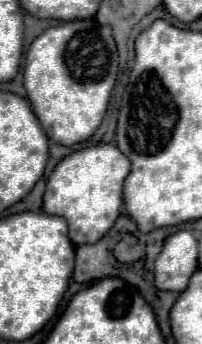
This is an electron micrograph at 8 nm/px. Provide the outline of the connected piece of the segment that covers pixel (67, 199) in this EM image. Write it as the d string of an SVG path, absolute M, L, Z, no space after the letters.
M99 143L93 147L79 149L67 157L63 157L57 163L57 167L53 169L53 173L47 181L45 195L43 195L43 211L49 215L59 215L59 217L67 219L69 237L75 245L97 243L111 229L111 225L117 221L117 217L121 213L123 181L129 171L131 171L131 161L127 161L127 157L123 157L123 153L119 153L117 145L113 145L113 143Z

